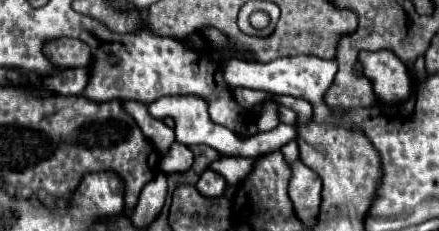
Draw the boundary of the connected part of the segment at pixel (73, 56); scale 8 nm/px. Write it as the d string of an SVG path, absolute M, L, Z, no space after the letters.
M59 38L59 40L49 42L45 46L45 54L49 56L49 60L53 64L67 66L67 68L89 66L89 62L91 62L89 46L79 40L71 40L71 38Z

